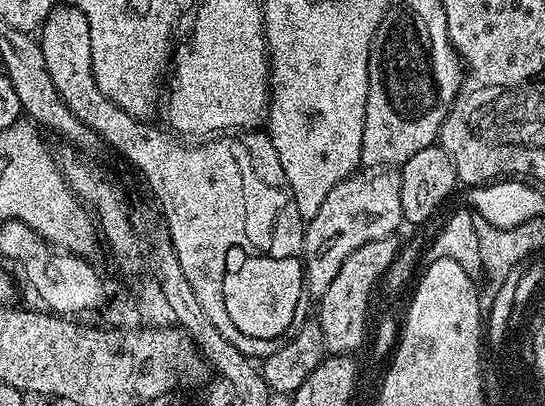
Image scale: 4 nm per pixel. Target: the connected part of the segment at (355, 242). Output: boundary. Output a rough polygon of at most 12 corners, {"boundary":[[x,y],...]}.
{"boundary":[[401,175],[341,180],[305,221],[304,288],[403,227]]}

